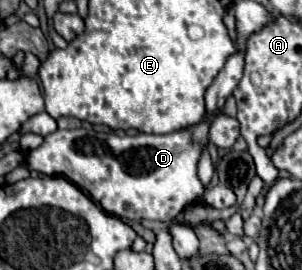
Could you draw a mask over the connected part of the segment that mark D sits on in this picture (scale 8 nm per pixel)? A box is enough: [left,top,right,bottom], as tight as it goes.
[27,46,245,220]

